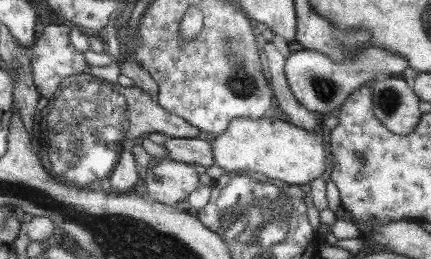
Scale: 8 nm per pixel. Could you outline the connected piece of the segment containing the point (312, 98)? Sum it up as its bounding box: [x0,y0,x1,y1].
[283,46,408,115]

